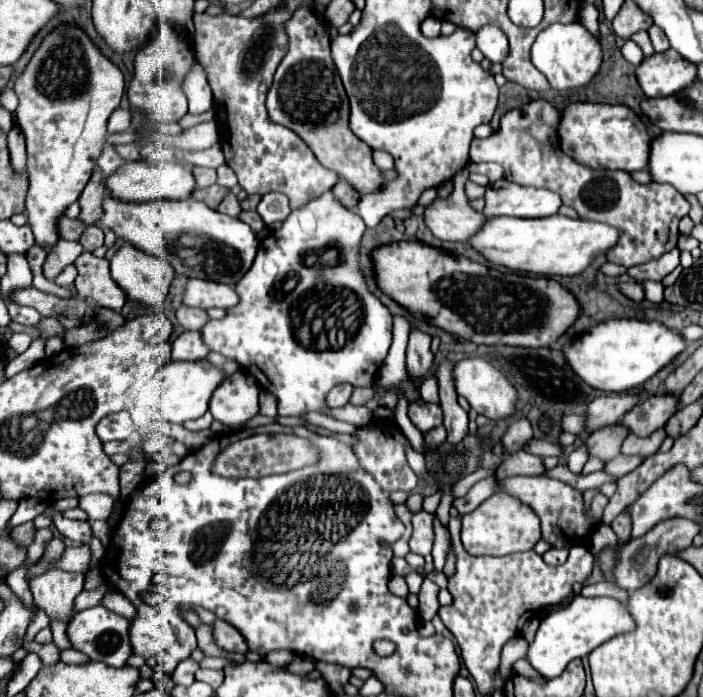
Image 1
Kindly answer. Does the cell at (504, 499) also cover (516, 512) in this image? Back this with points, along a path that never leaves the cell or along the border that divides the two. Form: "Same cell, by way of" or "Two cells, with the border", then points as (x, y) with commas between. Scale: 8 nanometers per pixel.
Same cell, by way of (510, 506)

